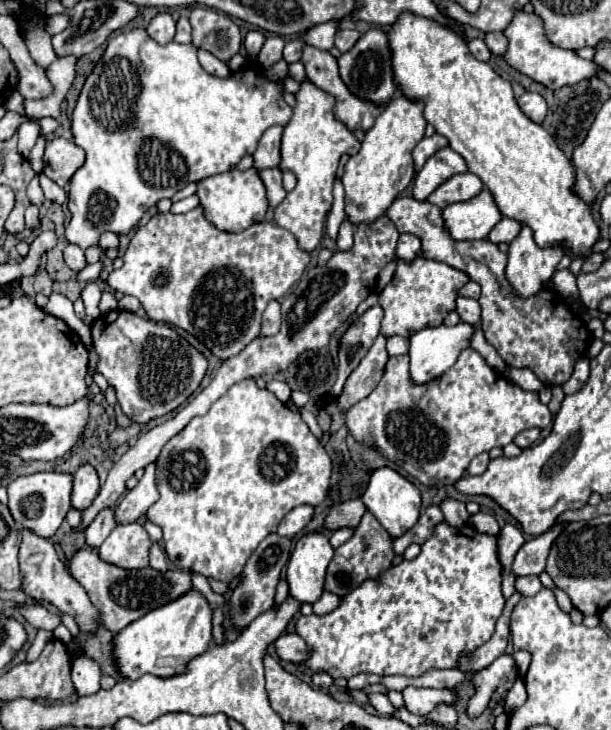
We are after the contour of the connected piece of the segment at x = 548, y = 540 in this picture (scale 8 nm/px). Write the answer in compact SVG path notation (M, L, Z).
M565 521L555 523L549 531L533 537L531 541L525 541L523 547L515 555L515 561L513 561L513 567L511 567L513 573L517 577L521 577L521 575L539 575L545 569L547 555L549 555L549 549L551 549L553 541L557 539L557 535L563 531L565 525L567 525Z

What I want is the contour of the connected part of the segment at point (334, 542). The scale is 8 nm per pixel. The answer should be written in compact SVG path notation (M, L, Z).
M343 528L335 531L330 537L329 541L331 546L336 549L343 543L345 543L354 533L354 529Z

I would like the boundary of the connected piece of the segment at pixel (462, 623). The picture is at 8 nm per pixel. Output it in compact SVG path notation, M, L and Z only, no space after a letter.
M441 521L433 535L421 545L421 553L411 561L391 565L377 579L365 579L357 589L341 597L337 609L327 615L301 615L295 623L297 635L307 643L309 659L303 661L311 671L325 671L333 679L351 679L359 673L421 677L429 669L457 669L461 657L469 657L479 645L487 643L495 623L503 613L501 593L503 565L497 553L497 537L479 533L465 523L461 529Z

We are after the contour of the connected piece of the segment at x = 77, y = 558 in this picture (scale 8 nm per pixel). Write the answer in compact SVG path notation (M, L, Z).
M83 547L77 549L69 559L65 559L71 575L83 585L83 589L87 591L91 603L101 611L103 617L103 627L109 631L121 631L125 629L131 621L143 617L145 613L149 613L155 607L161 607L177 597L181 597L183 593L187 593L191 589L191 579L187 571L155 571L151 567L141 569L141 579L139 579L139 571L125 571L121 567L115 567L107 561L103 561L97 551L93 551L91 547Z

